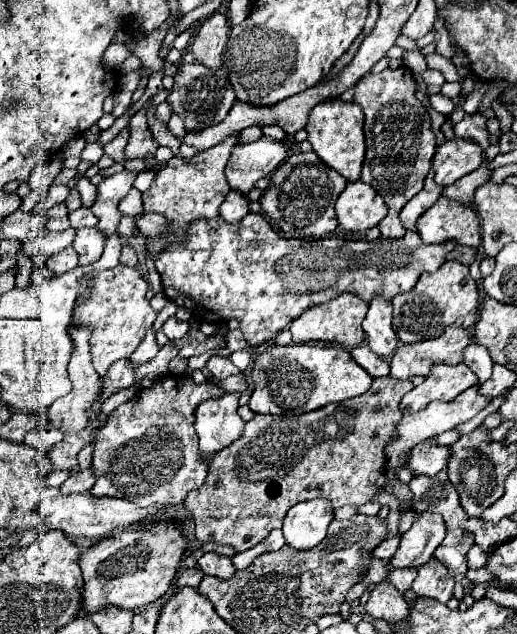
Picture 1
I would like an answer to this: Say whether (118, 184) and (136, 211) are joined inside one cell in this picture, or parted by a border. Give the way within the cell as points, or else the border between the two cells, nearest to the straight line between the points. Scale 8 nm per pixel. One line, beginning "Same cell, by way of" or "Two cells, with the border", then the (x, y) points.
Two cells, with the border (124, 216), (124, 213), (119, 209), (119, 203), (123, 200), (123, 197), (127, 196), (127, 193), (131, 192), (131, 189), (133, 188)

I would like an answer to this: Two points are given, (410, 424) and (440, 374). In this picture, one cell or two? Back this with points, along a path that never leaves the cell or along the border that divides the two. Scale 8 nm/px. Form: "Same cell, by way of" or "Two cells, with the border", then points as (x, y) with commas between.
Two cells, with the border (404, 414), (418, 413), (435, 401), (447, 402), (455, 400), (455, 397), (466, 392), (473, 385), (478, 384)

